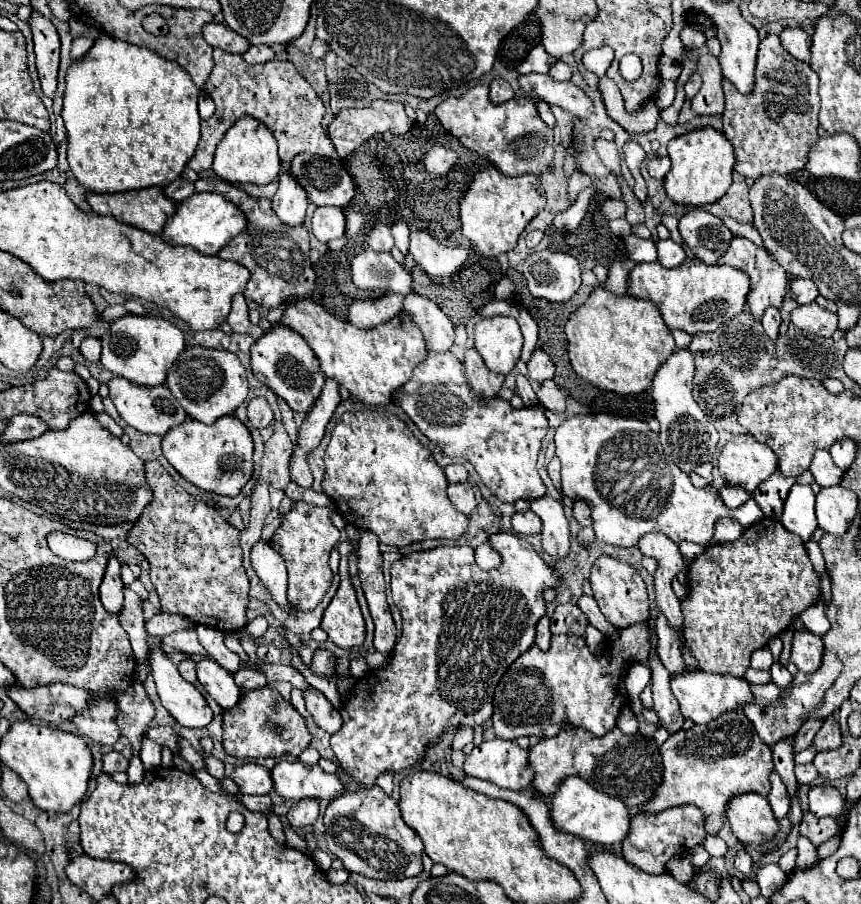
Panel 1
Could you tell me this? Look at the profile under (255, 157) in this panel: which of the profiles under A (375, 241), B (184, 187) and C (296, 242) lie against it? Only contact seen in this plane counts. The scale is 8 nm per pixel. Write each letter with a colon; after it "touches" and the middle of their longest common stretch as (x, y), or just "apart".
A: apart
B: apart
C: touches (222, 179)

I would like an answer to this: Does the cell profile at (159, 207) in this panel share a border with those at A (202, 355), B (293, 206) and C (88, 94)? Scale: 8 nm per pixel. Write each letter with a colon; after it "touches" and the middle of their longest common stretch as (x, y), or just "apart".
A: apart
B: apart
C: touches (123, 191)

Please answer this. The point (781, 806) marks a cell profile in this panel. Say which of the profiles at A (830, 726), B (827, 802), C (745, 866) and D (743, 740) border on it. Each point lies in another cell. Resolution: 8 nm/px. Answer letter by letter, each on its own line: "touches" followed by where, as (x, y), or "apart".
A: apart
B: apart
C: apart
D: touches (770, 783)

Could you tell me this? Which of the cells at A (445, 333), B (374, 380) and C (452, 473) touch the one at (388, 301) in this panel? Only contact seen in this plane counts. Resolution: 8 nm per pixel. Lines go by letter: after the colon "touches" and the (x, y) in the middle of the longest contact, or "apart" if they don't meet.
A: touches (402, 303)
B: touches (370, 327)
C: apart

